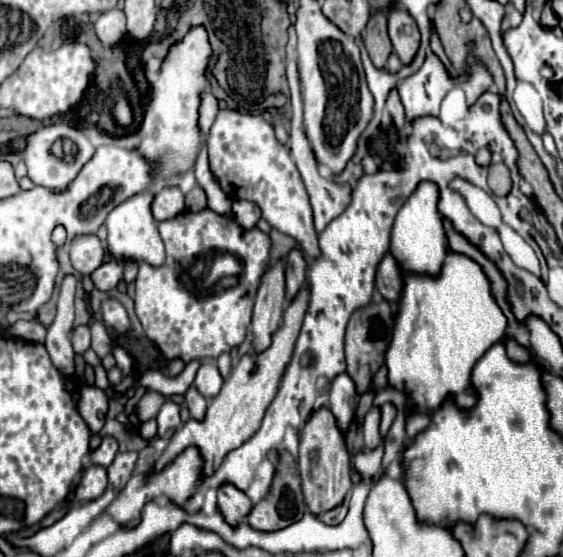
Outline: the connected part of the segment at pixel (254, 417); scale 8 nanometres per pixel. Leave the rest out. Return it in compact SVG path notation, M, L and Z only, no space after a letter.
M304 284L298 294L288 302L284 308L284 318L280 328L272 334L272 344L264 352L248 352L246 356L240 358L240 362L232 368L230 376L224 380L224 386L218 396L212 398L204 420L194 420L190 418L182 428L176 430L172 436L170 444L162 452L162 456L156 460L156 470L162 470L172 458L176 458L184 448L196 446L200 448L200 454L204 458L204 472L212 474L224 460L224 456L244 444L260 426L262 416L270 402L274 400L278 386L282 382L282 376L292 360L294 354L294 344L302 326L302 318L306 314L306 306L310 300L310 286Z

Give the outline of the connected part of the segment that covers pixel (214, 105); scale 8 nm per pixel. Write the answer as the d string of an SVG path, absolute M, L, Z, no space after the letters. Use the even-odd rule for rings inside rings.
M212 92L202 94L202 110L200 110L200 126L202 126L202 134L206 136L206 132L210 130L214 118L218 112L218 100Z

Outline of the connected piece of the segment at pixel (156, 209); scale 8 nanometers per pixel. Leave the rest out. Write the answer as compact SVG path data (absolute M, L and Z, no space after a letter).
M176 186L162 188L152 202L152 212L156 220L170 220L184 212L184 194Z

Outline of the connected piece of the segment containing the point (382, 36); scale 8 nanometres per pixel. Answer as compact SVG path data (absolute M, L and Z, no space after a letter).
M382 10L372 12L366 30L364 30L364 46L376 68L384 68L386 60L392 52L392 44L386 30L386 14Z

